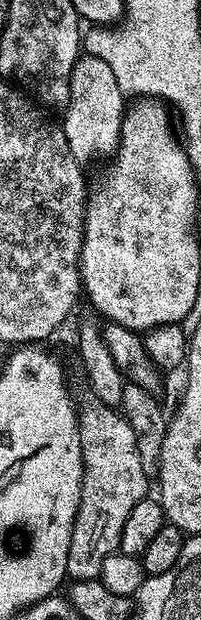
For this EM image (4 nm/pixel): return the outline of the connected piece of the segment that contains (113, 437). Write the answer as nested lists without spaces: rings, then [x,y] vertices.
[[[83,405],[78,415],[78,431],[82,449],[82,491],[78,511],[74,517],[72,540],[68,544],[68,564],[66,565],[67,575],[74,580],[99,577],[104,558],[119,549],[121,532],[129,513],[148,494],[146,492],[148,476],[144,472],[144,464],[140,464],[140,452],[136,448],[136,432],[132,432],[132,424],[128,424],[125,416],[113,405],[93,405],[86,407]]]

